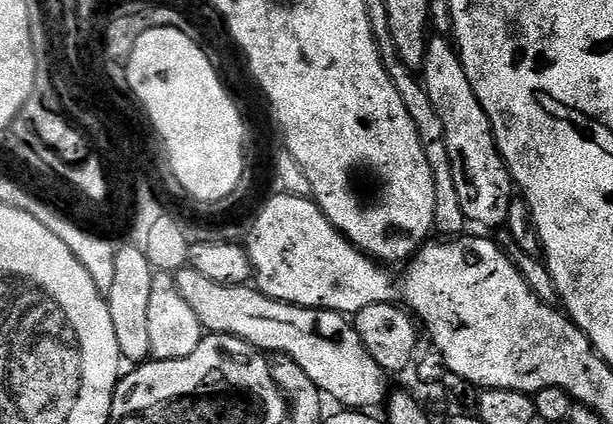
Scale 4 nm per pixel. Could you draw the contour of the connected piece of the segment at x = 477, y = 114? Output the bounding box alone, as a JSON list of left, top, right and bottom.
[420,36,516,227]

